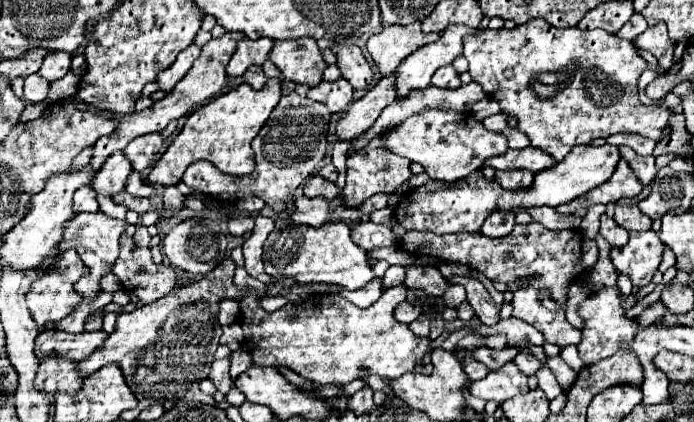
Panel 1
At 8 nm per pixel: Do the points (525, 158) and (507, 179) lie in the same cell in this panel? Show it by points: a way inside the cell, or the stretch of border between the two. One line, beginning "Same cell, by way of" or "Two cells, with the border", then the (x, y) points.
Two cells, with the border (497, 170), (507, 171), (523, 169), (533, 171), (535, 174)

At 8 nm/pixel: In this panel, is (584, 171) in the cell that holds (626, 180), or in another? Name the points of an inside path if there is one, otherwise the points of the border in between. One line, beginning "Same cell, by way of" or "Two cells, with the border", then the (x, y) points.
Two cells, with the border (555, 208), (585, 195), (589, 190), (599, 187), (612, 177), (614, 171)

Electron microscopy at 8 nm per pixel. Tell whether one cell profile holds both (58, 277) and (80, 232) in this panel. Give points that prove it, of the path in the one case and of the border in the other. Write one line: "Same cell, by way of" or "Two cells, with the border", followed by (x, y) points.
Two cells, with the border (62, 251), (66, 252), (69, 250), (76, 250), (80, 254), (82, 261), (84, 261), (85, 268)

